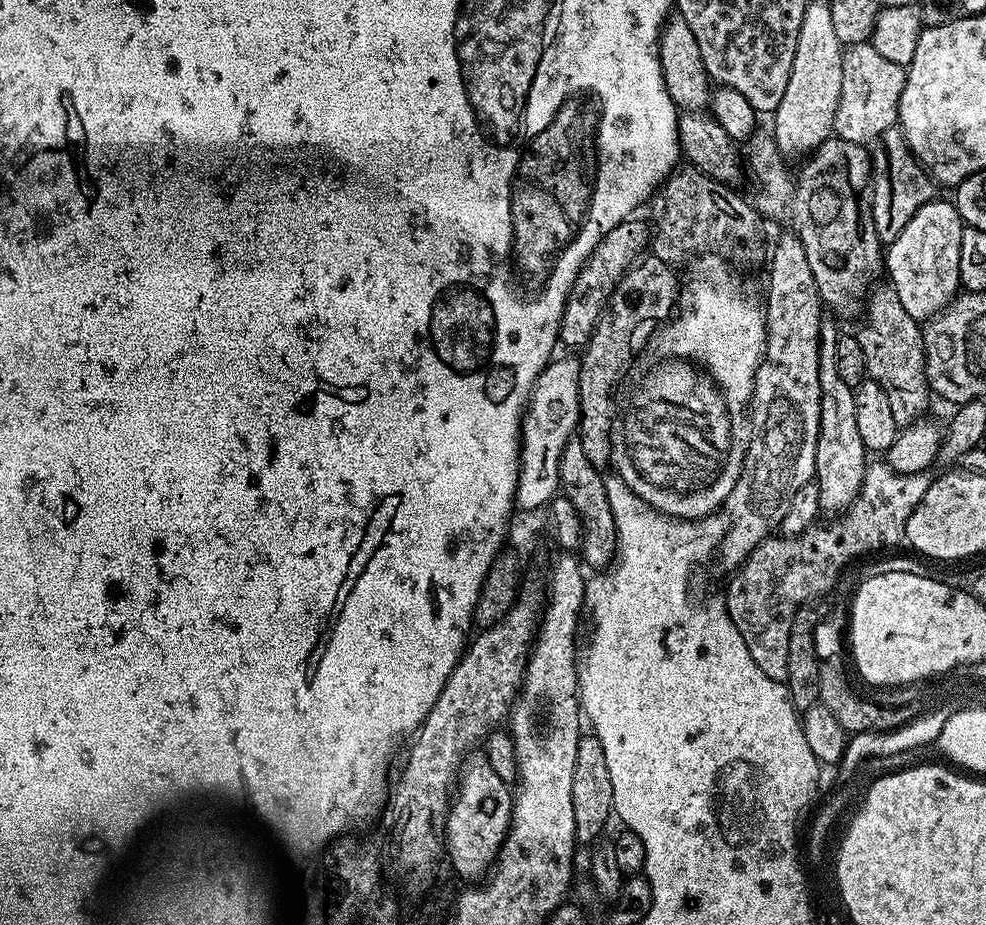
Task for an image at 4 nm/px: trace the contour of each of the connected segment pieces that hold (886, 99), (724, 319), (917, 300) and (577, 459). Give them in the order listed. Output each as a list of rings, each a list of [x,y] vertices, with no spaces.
[[[870,42],[847,45],[842,58],[842,98],[838,98],[838,110],[834,114],[835,135],[846,142],[865,146],[879,141],[884,132],[894,127],[900,119],[900,99],[907,77],[905,65],[890,62],[882,54],[878,54],[878,50],[874,50],[874,46]]]
[[[712,256],[705,262],[696,262],[692,268],[692,277],[688,285],[681,287],[678,292],[678,311],[667,322],[661,323],[660,328],[652,337],[649,335],[643,341],[644,349],[635,353],[632,366],[623,381],[624,393],[618,396],[618,411],[614,416],[612,425],[612,458],[611,467],[615,475],[626,482],[638,498],[646,501],[651,508],[657,508],[668,516],[674,516],[678,520],[703,521],[712,511],[723,509],[728,495],[734,490],[734,486],[740,481],[740,473],[744,471],[746,459],[746,417],[750,412],[752,394],[756,386],[756,374],[760,370],[760,364],[764,361],[764,351],[768,349],[768,314],[766,304],[760,300],[744,285],[743,280],[732,273],[729,261],[723,257]]]
[[[937,198],[922,206],[922,210],[918,210],[918,214],[914,214],[914,218],[906,222],[902,234],[898,234],[898,238],[894,238],[894,242],[887,245],[886,276],[888,272],[887,279],[898,294],[898,299],[902,301],[902,306],[906,306],[906,314],[910,314],[910,318],[921,322],[931,320],[939,312],[943,312],[961,291],[958,254],[962,250],[962,230],[965,227],[964,219],[958,214],[955,203],[951,199]]]
[[[573,438],[562,450],[558,474],[560,475],[560,492],[580,515],[582,531],[578,552],[583,563],[589,569],[596,568],[592,570],[607,569],[616,558],[616,527],[614,526],[614,510],[610,510],[610,498],[606,498],[605,473],[596,468],[594,462],[590,462],[590,458],[586,458],[579,438]]]

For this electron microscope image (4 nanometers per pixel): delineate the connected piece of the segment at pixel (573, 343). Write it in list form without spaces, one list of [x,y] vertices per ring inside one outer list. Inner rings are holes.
[[[629,218],[618,226],[614,226],[614,230],[610,230],[610,234],[601,238],[594,254],[590,254],[590,258],[582,266],[582,270],[570,290],[568,301],[564,303],[559,343],[563,347],[564,344],[568,347],[565,349],[576,350],[587,344],[589,338],[592,337],[592,332],[596,329],[596,324],[600,321],[600,313],[604,311],[608,300],[614,294],[618,282],[624,273],[636,263],[641,253],[649,247],[649,225],[647,223],[644,225],[642,221],[636,219]]]

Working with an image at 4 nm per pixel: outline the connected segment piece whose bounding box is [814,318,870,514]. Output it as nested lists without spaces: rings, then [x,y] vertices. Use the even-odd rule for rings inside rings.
[[[824,318],[820,321],[820,417],[818,418],[818,442],[816,443],[816,474],[814,482],[819,488],[820,507],[825,513],[840,514],[858,498],[864,481],[864,472],[870,463],[870,453],[858,435],[858,422],[854,411],[854,389],[846,386],[838,374],[838,362],[834,362],[834,350],[838,329],[837,321]]]

